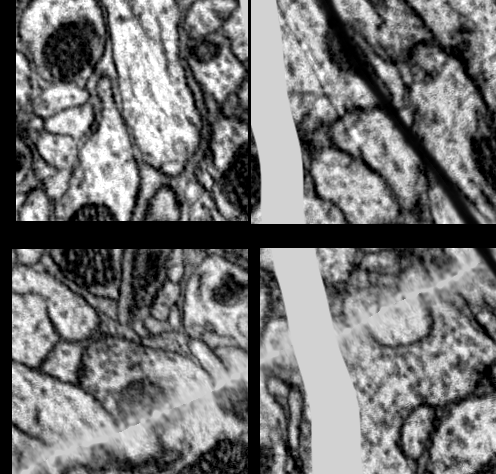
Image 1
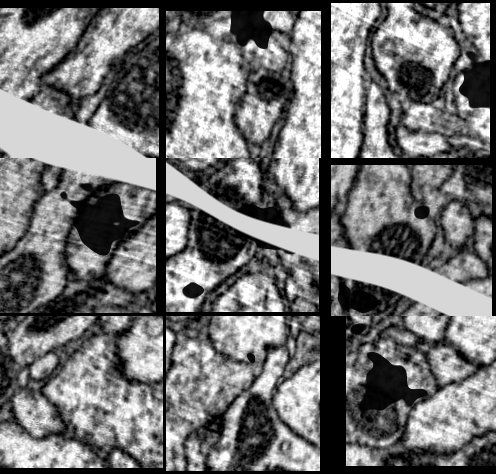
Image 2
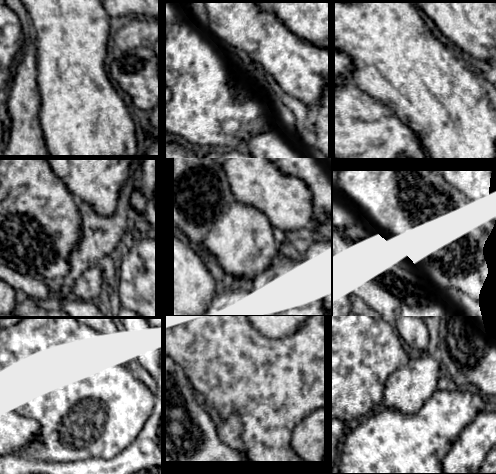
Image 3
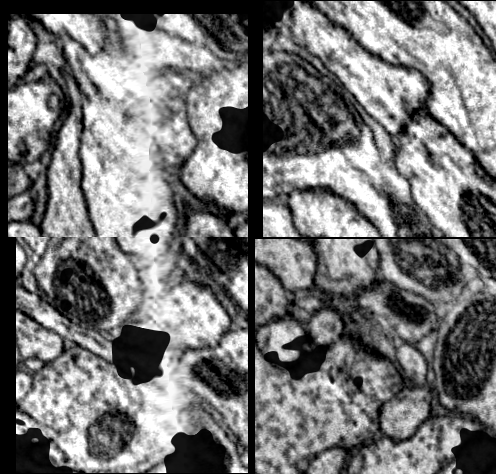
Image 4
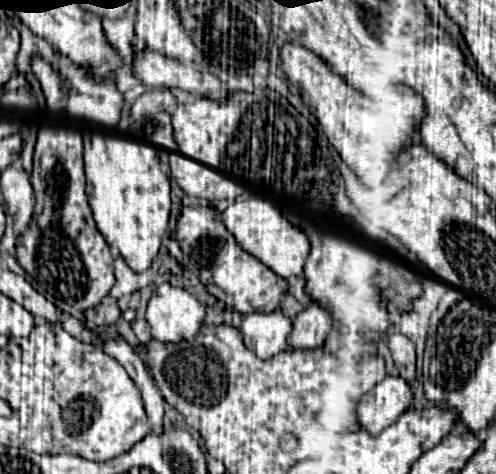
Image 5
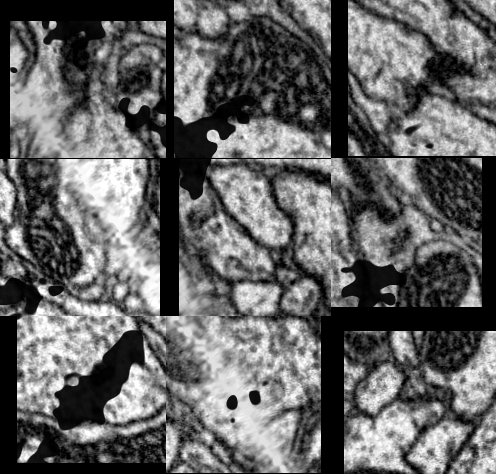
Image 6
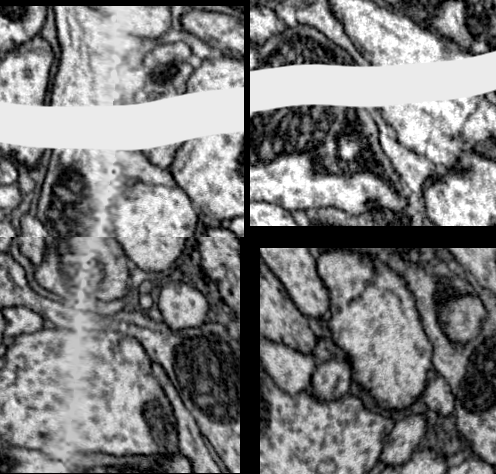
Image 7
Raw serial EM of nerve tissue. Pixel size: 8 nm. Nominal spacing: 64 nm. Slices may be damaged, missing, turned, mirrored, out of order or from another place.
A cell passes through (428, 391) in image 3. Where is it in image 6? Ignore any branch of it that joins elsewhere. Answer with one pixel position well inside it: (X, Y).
(382, 386)

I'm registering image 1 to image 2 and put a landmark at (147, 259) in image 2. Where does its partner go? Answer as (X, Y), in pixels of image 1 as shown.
(352, 203)

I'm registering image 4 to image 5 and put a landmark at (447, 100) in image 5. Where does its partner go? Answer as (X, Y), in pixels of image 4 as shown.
(463, 83)

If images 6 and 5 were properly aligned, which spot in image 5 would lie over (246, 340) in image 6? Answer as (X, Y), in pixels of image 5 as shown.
(267, 386)

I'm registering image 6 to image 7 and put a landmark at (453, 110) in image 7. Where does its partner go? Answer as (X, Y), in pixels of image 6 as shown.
(421, 63)

